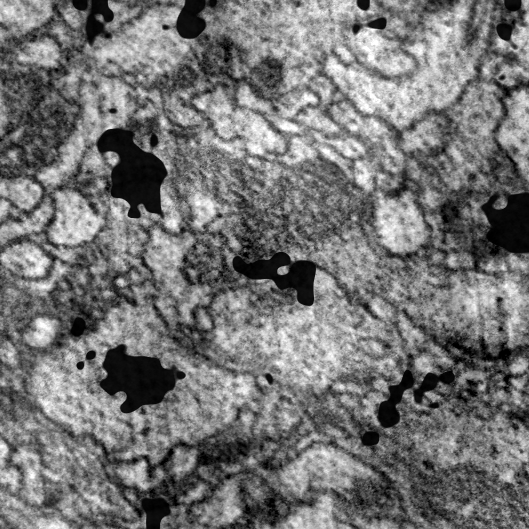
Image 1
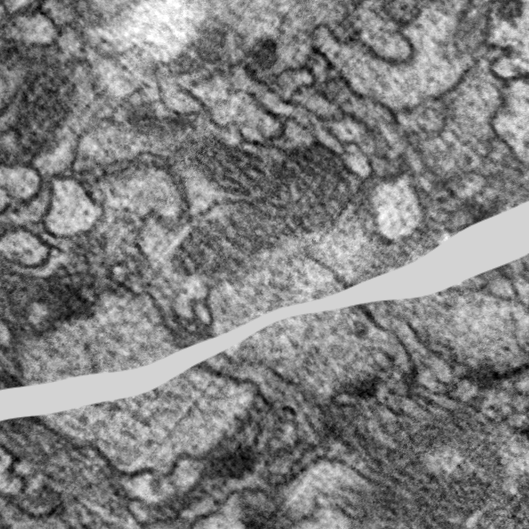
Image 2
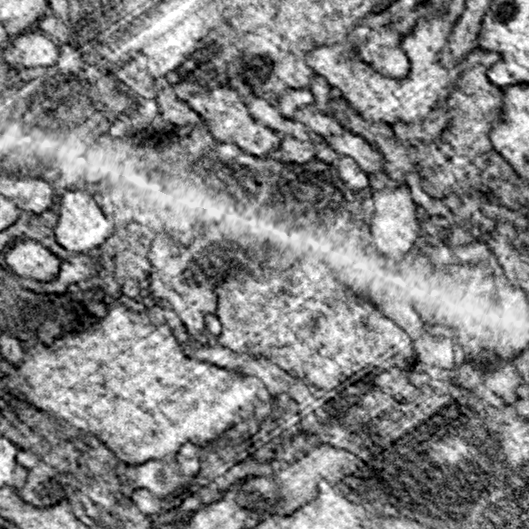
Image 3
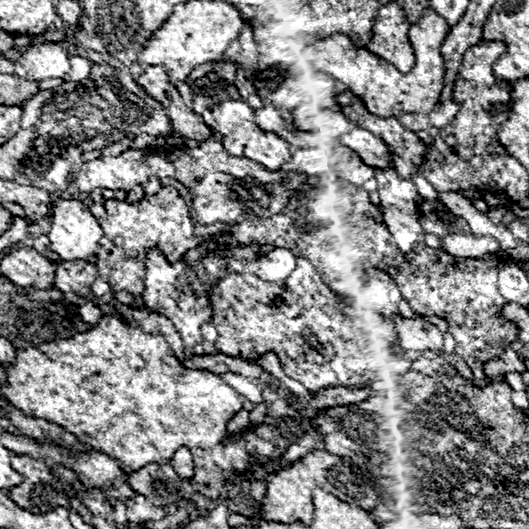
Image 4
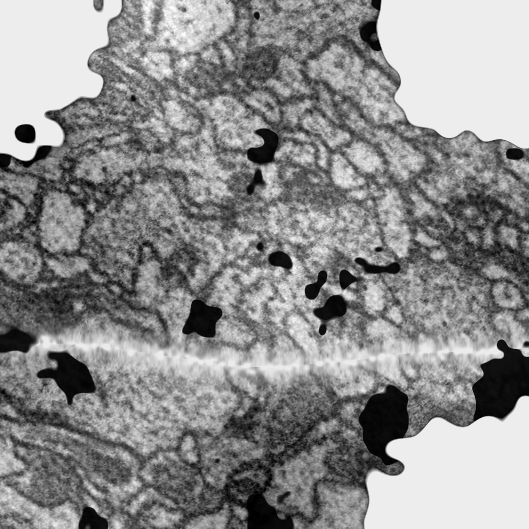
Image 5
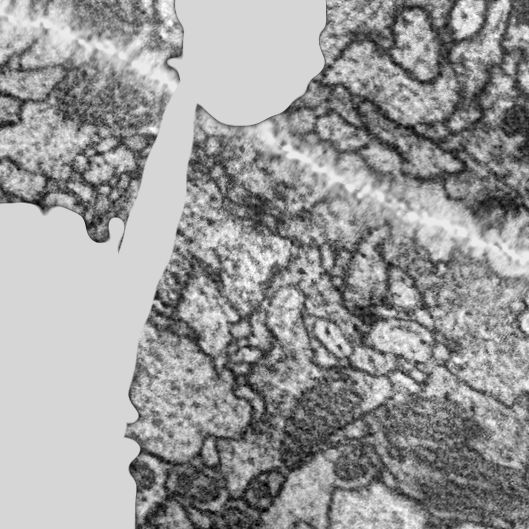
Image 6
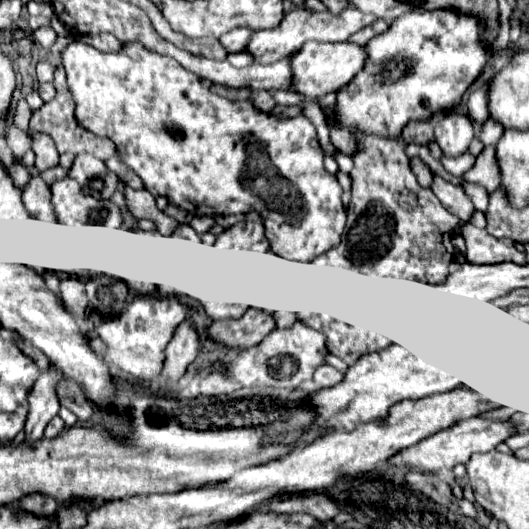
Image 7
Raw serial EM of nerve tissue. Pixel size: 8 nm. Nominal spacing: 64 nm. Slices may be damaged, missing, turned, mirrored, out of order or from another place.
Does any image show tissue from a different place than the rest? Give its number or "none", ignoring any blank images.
7

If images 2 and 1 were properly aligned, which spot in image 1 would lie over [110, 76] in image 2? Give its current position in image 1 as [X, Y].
[115, 94]

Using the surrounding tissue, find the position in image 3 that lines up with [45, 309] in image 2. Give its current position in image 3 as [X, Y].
[57, 328]

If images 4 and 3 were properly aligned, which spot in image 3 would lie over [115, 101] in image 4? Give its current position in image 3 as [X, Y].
[105, 88]

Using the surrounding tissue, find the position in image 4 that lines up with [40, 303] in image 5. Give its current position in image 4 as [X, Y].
[50, 313]

